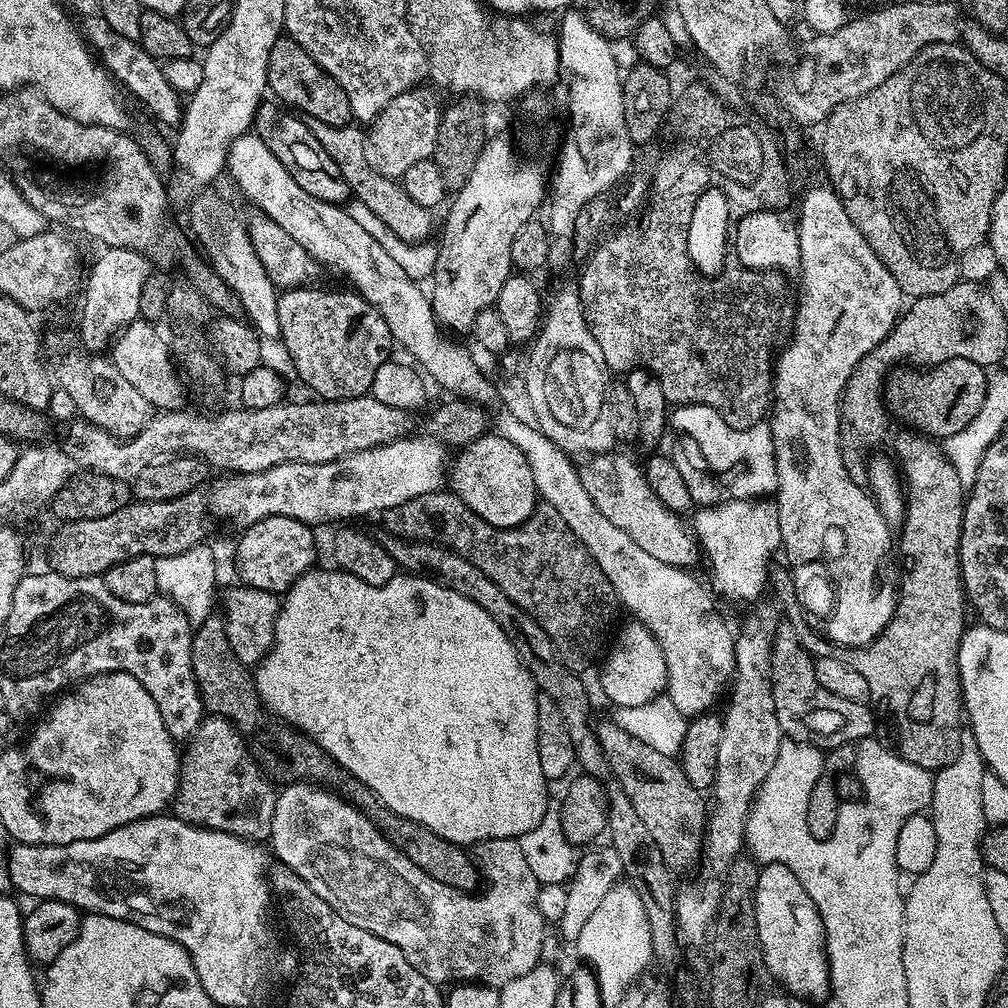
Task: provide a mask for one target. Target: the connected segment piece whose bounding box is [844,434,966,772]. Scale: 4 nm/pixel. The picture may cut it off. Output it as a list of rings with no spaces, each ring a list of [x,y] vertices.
[[[912,434],[912,437],[904,436],[896,444],[896,456],[895,459],[902,469],[903,479],[906,481],[906,515],[902,521],[902,527],[899,529],[901,532],[898,532],[898,552],[899,555],[900,552],[904,555],[904,573],[900,576],[900,592],[898,591],[896,596],[896,609],[892,615],[892,621],[884,627],[882,634],[876,637],[876,648],[872,648],[872,652],[868,652],[868,656],[864,656],[864,652],[844,652],[844,656],[848,656],[846,660],[852,660],[852,668],[858,670],[858,674],[862,674],[862,678],[866,678],[871,707],[874,709],[875,715],[882,721],[883,727],[884,724],[888,727],[888,732],[892,735],[890,744],[896,755],[902,757],[906,762],[914,762],[914,766],[922,766],[923,769],[936,772],[950,766],[950,762],[958,758],[962,737],[962,731],[960,731],[960,720],[962,724],[962,693],[960,690],[960,671],[958,670],[958,646],[964,636],[966,627],[966,621],[964,621],[966,593],[962,587],[960,574],[960,535],[964,529],[966,489],[959,481],[954,466],[945,458],[941,445],[935,439],[925,438],[920,434]]]

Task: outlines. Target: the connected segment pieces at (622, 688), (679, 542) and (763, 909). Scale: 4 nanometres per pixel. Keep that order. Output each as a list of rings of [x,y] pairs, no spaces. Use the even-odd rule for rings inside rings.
[[[629,619],[627,623],[621,626],[620,633],[618,628],[615,633],[616,641],[614,636],[602,660],[604,692],[613,700],[616,708],[629,708],[650,702],[668,687],[668,671],[662,646],[658,646],[654,634],[650,634],[644,624],[633,619]]]
[[[600,456],[597,460],[579,461],[578,471],[582,486],[586,486],[586,494],[590,494],[594,506],[598,506],[614,526],[626,530],[646,554],[654,554],[658,562],[666,562],[675,568],[695,569],[696,558],[700,556],[695,535],[689,525],[687,528],[680,521],[681,517],[670,511],[658,494],[654,494],[643,467],[635,468],[624,456]]]
[[[766,864],[760,869],[756,887],[758,938],[764,955],[763,967],[776,980],[781,980],[796,996],[828,1000],[828,951],[824,949],[824,927],[818,906],[802,890],[802,882],[781,864]]]

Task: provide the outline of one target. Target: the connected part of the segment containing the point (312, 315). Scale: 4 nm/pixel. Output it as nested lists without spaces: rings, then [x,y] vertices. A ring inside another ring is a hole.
[[[316,287],[289,288],[277,295],[279,339],[284,339],[284,348],[301,382],[319,399],[367,396],[378,366],[393,355],[390,326],[375,306],[355,291],[327,292]]]

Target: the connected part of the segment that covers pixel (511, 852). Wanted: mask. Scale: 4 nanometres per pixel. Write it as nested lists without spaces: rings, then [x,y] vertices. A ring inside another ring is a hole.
[[[302,783],[279,789],[272,815],[271,844],[280,859],[277,861],[297,872],[307,884],[323,890],[327,899],[354,926],[362,926],[362,930],[370,930],[370,934],[398,946],[398,950],[406,954],[410,966],[437,986],[444,986],[447,980],[452,980],[487,984],[499,990],[541,963],[540,951],[544,948],[546,928],[538,910],[541,885],[530,871],[519,839],[482,840],[475,845],[479,863],[488,864],[486,880],[492,885],[485,896],[459,892],[414,866],[414,862],[397,850],[353,804],[347,804],[335,792]]]

